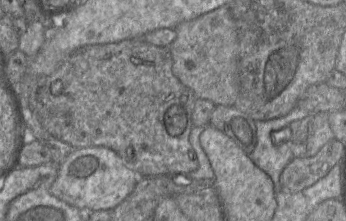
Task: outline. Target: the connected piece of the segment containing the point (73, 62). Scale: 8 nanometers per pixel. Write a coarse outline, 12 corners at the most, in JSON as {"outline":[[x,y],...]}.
{"outline":[[83,46],[37,91],[42,127],[139,177],[198,168],[197,97],[169,47]]}

